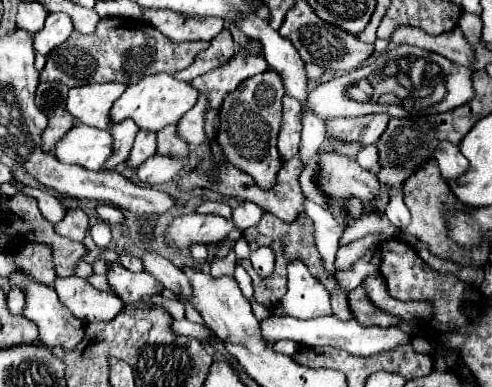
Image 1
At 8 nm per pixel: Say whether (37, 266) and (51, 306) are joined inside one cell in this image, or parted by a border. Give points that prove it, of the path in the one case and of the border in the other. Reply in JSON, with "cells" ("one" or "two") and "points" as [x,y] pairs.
{"cells":"two","points":[[16,267],[30,273],[31,277],[34,277],[38,282],[53,287]]}

